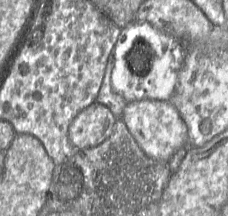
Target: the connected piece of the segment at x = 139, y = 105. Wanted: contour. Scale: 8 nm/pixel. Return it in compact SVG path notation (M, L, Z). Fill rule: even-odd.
M143 99L127 102L121 119L145 154L167 163L181 148L188 147L188 129L177 108L169 101Z

